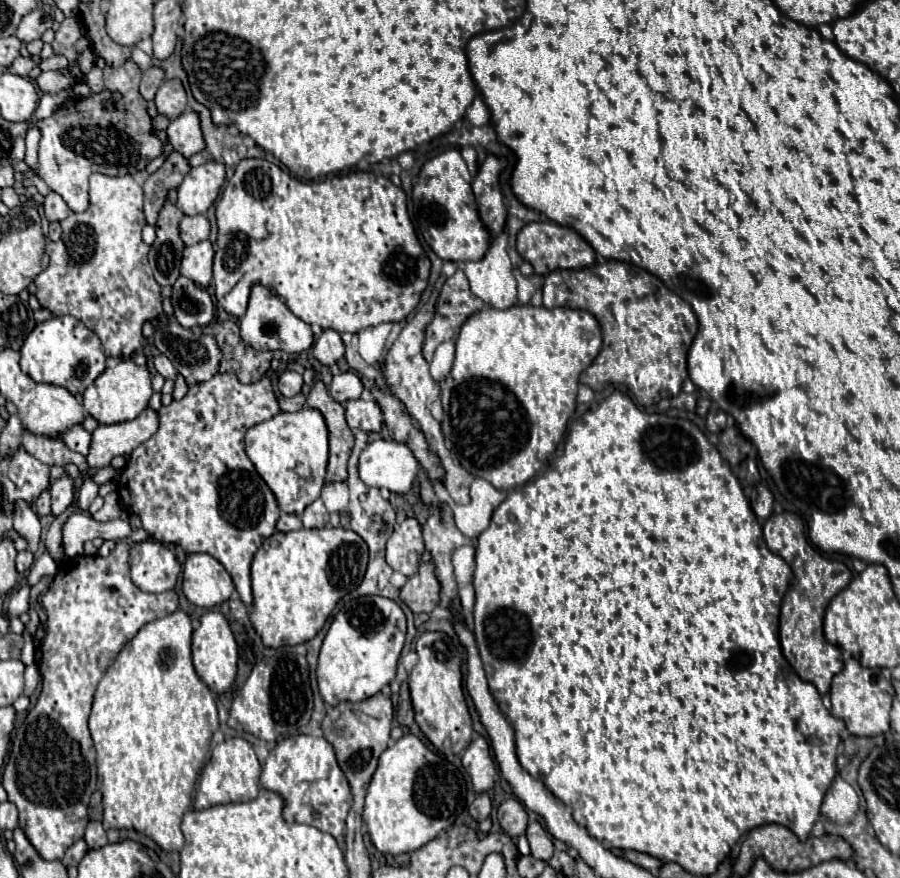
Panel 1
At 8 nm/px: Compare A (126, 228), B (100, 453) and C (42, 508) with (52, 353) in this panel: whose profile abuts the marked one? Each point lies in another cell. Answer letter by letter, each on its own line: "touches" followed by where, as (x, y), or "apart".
A: touches (88, 328)
B: apart
C: apart

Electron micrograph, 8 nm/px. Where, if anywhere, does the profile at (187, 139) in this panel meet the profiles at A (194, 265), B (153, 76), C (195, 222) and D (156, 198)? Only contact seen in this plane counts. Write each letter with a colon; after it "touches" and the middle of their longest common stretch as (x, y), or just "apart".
A: apart
B: apart
C: apart
D: touches (181, 154)

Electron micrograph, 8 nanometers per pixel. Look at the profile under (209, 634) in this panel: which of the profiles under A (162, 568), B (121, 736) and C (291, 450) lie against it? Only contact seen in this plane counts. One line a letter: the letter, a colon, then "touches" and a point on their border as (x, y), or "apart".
A: apart
B: touches (194, 667)
C: apart

